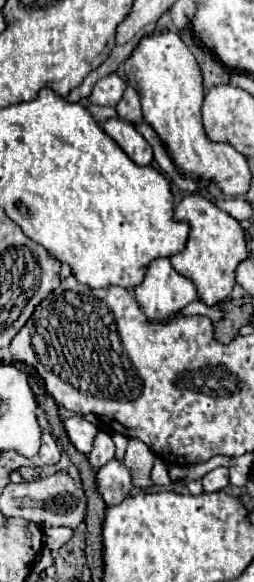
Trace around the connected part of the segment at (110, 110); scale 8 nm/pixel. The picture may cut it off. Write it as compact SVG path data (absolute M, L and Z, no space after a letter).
M84 103L86 109L90 109L92 117L102 123L104 119L110 119L110 117L116 117L116 109L114 107L102 107L102 105L94 105L94 103Z

